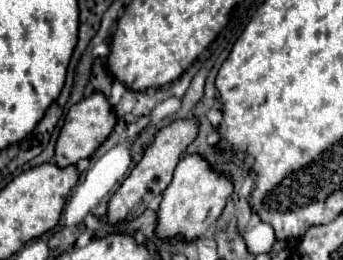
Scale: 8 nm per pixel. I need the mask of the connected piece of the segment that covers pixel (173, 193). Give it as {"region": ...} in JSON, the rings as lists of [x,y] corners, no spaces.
{"region":[[[186,155],[176,171],[174,179],[164,191],[164,199],[158,207],[158,235],[160,237],[174,237],[174,235],[184,235],[184,239],[200,239],[208,225],[216,221],[226,207],[228,197],[234,191],[234,183],[220,171],[216,171],[202,155]]]}

